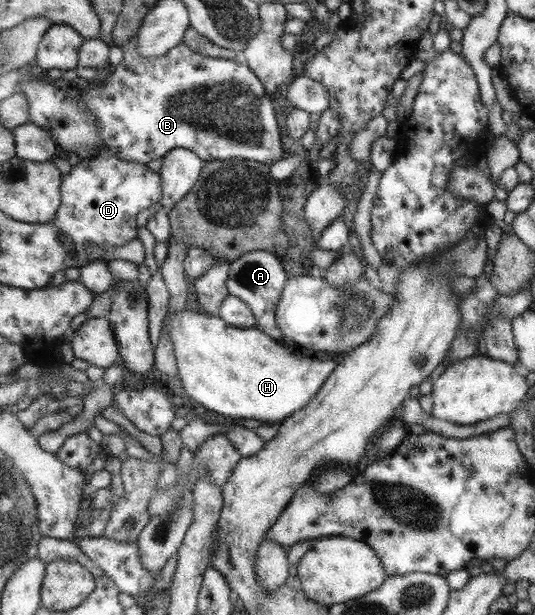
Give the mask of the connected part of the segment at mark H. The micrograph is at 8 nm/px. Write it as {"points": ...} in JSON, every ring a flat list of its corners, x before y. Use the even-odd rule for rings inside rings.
{"points":[[201,308,198,311,192,311,192,309,184,309,182,313,174,315,168,323,165,323,168,326,169,338,174,342,174,349,177,359,177,364,179,365,179,379,187,392,187,395,201,404,203,407,215,411,220,415,227,415,233,417,242,417,242,418,252,418,258,419,267,425,268,422,280,421,281,423,291,417,295,411,303,410,304,407,314,400,315,397,319,394,319,391,323,389,323,385,326,383,327,379,332,375,332,372,337,368,337,366,342,361,344,357,342,353,331,353,331,360,317,360,313,356,302,356,294,348,288,348,282,341,274,339,272,336,263,333,259,328,238,328,233,327,231,324,224,322,224,319,221,319,219,316,208,315,204,313]]}

